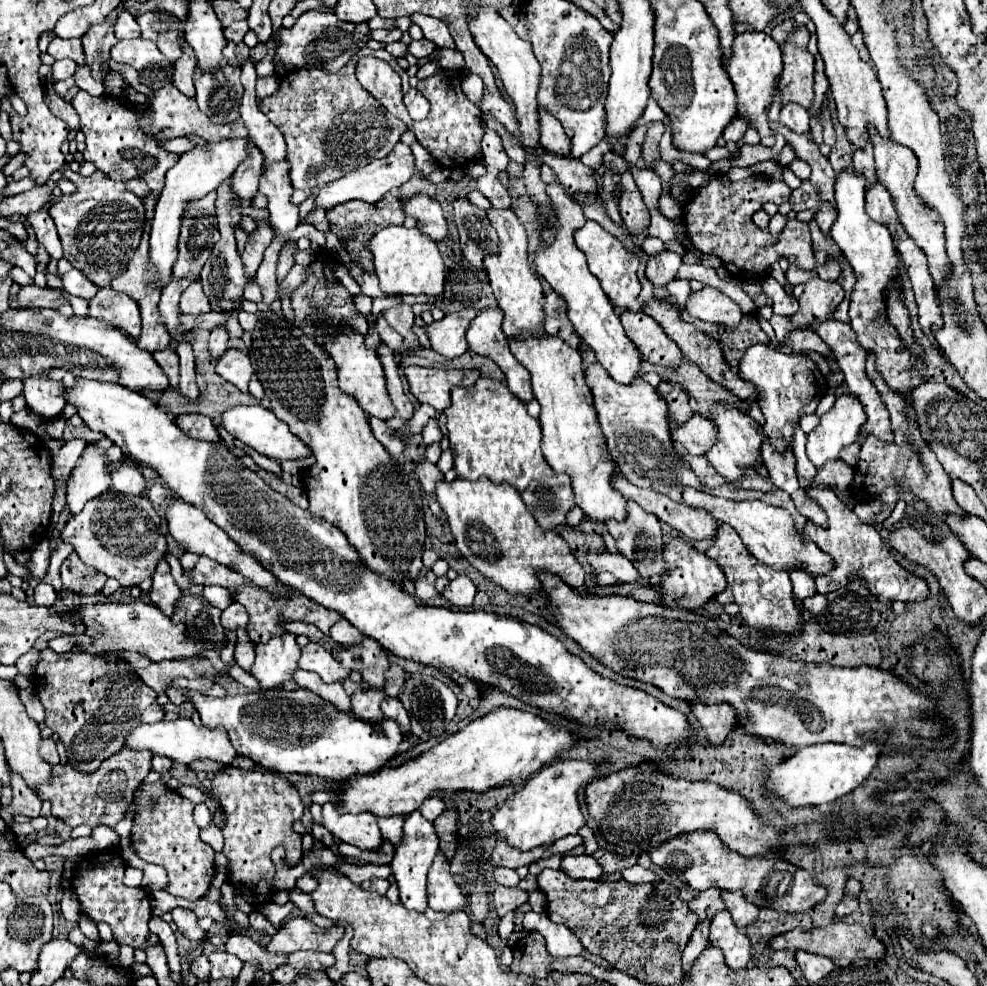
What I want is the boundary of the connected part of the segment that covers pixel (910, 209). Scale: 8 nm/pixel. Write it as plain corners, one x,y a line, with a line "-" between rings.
871,128
871,142
873,142
873,148
875,148
877,178
887,188
887,192
891,194
899,222
903,224
907,234
915,240
915,244
925,252
929,274
935,282
935,290
941,290
945,286
943,282
951,274
951,262
949,262
947,252
945,252
945,228
943,228
943,222
939,220
939,214
935,210
927,208
927,204
919,198
919,194
913,188
913,182
915,182
915,176
917,176
915,154
907,146
901,146
901,144
895,144
893,140
883,140
881,136
875,136
875,128

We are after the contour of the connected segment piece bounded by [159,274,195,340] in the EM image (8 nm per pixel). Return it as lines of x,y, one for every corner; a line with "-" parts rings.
171,274
171,280
167,282
167,286
161,290
161,302
159,302
159,312
165,318
165,326
171,334
173,340
179,340
183,336
183,332
179,332
179,298
183,294
183,290
193,282
193,276
187,278
177,278

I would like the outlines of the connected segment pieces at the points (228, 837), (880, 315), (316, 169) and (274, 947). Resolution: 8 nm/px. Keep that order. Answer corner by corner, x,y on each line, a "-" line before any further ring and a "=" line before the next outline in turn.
227,766
223,772
219,770
211,780
211,794
219,798
221,808
225,812
223,854
231,860
229,882
253,906
271,902
275,890
271,884
271,878
275,874
275,864
271,862
273,848
283,846
287,850
287,864
291,866
297,864
303,856
301,836
291,828
293,822
299,820
303,814
303,804
297,790
281,774
273,774
267,770
247,772
241,768
=
853,170
837,174
835,202
837,202
837,220
831,228
831,238
841,248
843,256
849,260
849,264
857,276
857,284
851,292
851,308
849,308
851,326
857,332
859,344
867,352
875,354
877,372
883,374
883,380
887,382
887,386
891,386
897,394
901,394
905,398
909,416
913,416
909,392
913,388
921,386
923,382
927,382
927,378
915,370
913,356
911,356
909,348
903,344
895,326
891,326
887,320
887,298
885,298
887,290
903,290
901,280
899,280
901,278
901,274
899,274
901,260
899,260
897,250
893,246
893,238
887,228
873,222
865,212
865,180
863,180
863,176
855,174
=
363,46
339,72
325,72
321,68
299,68
299,70
287,72
281,78
275,94
261,100
261,104
259,104
261,110
269,116
271,122
277,124
277,128
283,132
283,136
287,140
287,160
291,162
291,184
293,184
293,188
301,188
301,190
323,188
329,182
343,178
351,170
367,166
371,160
387,156
391,152
391,148
399,142
401,134
407,130
407,126
401,120
391,116
357,82
355,66
357,66
359,58
363,58
363,56
375,56
375,58
389,62
403,76
403,82
407,84
407,72
397,64
395,56
391,56
387,50
371,50
371,48
=
291,918
285,922
279,932
267,944
267,952
271,954
293,954
299,950
315,950
315,952
331,952
337,940
341,940
343,928
319,928
307,918

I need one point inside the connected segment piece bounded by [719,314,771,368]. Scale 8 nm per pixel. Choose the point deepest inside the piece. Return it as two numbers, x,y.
734,342

